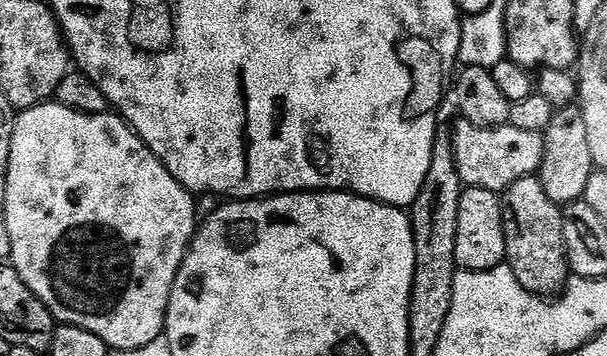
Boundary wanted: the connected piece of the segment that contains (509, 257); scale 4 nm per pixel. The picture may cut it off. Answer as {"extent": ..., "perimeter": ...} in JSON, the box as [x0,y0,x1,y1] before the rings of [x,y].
{"extent":[502,175,567,290],"perimeter":[[[537,175],[522,176],[505,189],[502,196],[502,221],[506,260],[520,283],[542,290],[545,284],[561,285],[567,279],[562,208],[548,196]]]}

